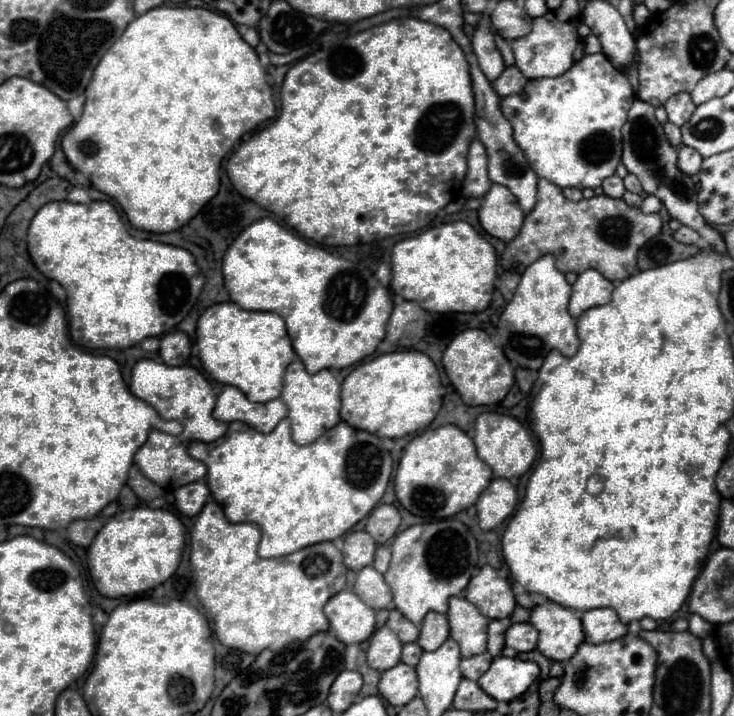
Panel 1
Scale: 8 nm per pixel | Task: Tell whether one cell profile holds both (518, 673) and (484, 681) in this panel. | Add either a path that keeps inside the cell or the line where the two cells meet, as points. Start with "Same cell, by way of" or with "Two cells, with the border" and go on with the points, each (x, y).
Same cell, by way of (493, 675)

